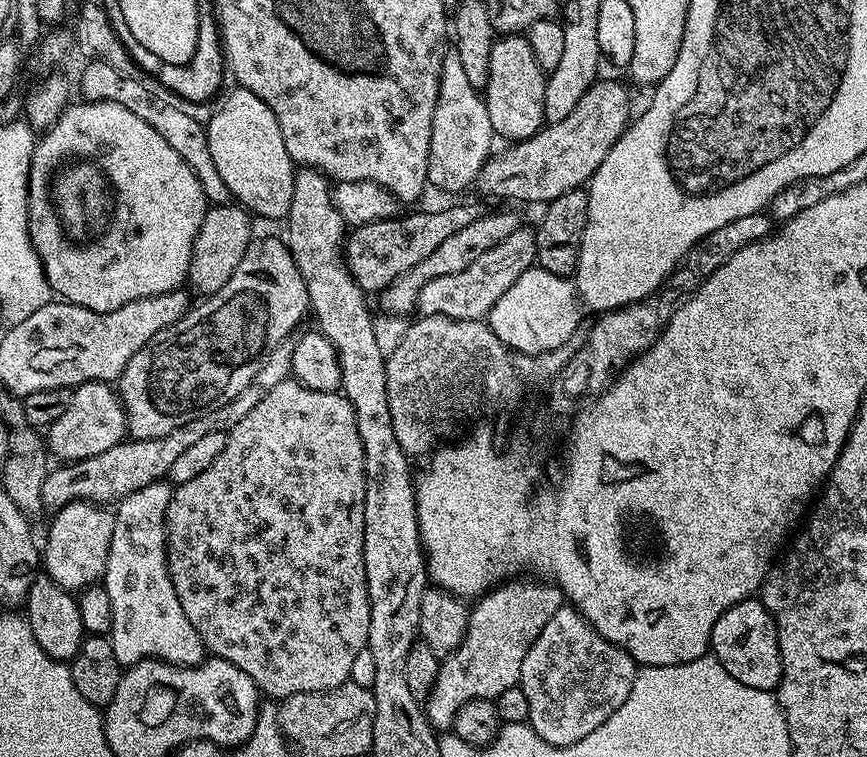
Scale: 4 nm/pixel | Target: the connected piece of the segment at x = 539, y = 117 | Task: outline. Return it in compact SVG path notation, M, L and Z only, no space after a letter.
M504 34L494 42L494 46L490 50L490 78L488 85L482 89L482 99L490 114L490 126L497 137L505 136L508 142L519 142L528 140L544 127L546 123L544 118L545 79L546 73L541 70L534 58L527 35Z

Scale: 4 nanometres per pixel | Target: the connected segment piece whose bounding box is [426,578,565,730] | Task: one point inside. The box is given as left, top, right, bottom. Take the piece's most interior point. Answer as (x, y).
(502, 626)

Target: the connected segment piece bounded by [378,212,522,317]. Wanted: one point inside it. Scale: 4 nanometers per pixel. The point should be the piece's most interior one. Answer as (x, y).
(460, 249)

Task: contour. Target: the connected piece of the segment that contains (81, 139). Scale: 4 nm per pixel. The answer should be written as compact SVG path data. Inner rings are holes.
M93 100L90 103L79 103L69 103L63 114L52 123L51 128L47 129L36 141L36 149L30 162L30 182L28 183L28 229L32 245L42 262L44 272L48 275L48 285L52 288L53 293L67 303L77 304L95 312L109 312L118 310L118 306L126 306L126 302L131 300L172 292L187 281L194 238L198 234L198 226L202 226L202 218L208 213L210 205L202 194L202 186L192 167L186 162L182 162L179 154L170 147L166 138L162 138L162 134L158 134L158 130L154 130L154 126L146 126L146 122L142 122L142 118L138 118L138 114L130 114L130 110L126 110L126 106L118 106L114 102ZM121 148L126 150L126 155L120 156ZM88 175L97 176L96 188L92 188L88 192L89 202L104 204L107 200L113 200L116 203L113 208L88 208L85 212L79 212L80 203L84 200L84 179ZM56 200L60 203L61 210L68 212L68 225L65 228L63 222L60 221L59 214L56 213Z

